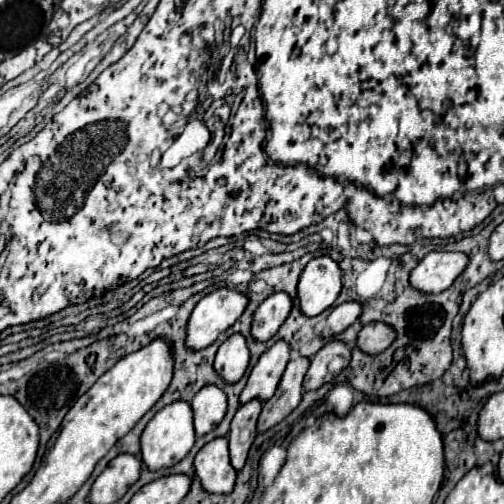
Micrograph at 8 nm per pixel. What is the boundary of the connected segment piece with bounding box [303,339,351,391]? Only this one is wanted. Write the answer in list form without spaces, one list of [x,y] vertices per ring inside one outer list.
[[[333,339],[329,343],[325,343],[317,351],[317,355],[311,359],[309,371],[303,381],[303,389],[313,391],[313,389],[319,389],[323,383],[329,383],[331,379],[335,379],[339,375],[339,371],[349,361],[351,361],[351,349],[343,341]]]

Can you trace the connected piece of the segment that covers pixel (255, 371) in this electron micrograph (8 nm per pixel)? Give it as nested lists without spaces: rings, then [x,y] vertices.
[[[277,341],[271,349],[267,349],[259,357],[259,361],[251,369],[247,385],[241,393],[241,403],[251,401],[253,397],[259,397],[263,401],[273,397],[273,393],[281,381],[281,375],[289,363],[289,353],[291,353],[291,349],[289,349],[287,341]]]

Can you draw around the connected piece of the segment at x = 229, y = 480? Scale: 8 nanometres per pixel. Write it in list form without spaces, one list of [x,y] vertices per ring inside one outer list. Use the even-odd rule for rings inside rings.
[[[217,437],[203,445],[195,455],[195,475],[209,493],[231,493],[237,471],[229,461],[229,439]]]

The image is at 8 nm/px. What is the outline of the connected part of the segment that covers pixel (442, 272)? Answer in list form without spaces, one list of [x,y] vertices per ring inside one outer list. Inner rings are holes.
[[[431,251],[411,271],[411,285],[423,293],[441,293],[465,271],[469,257],[459,251]]]

